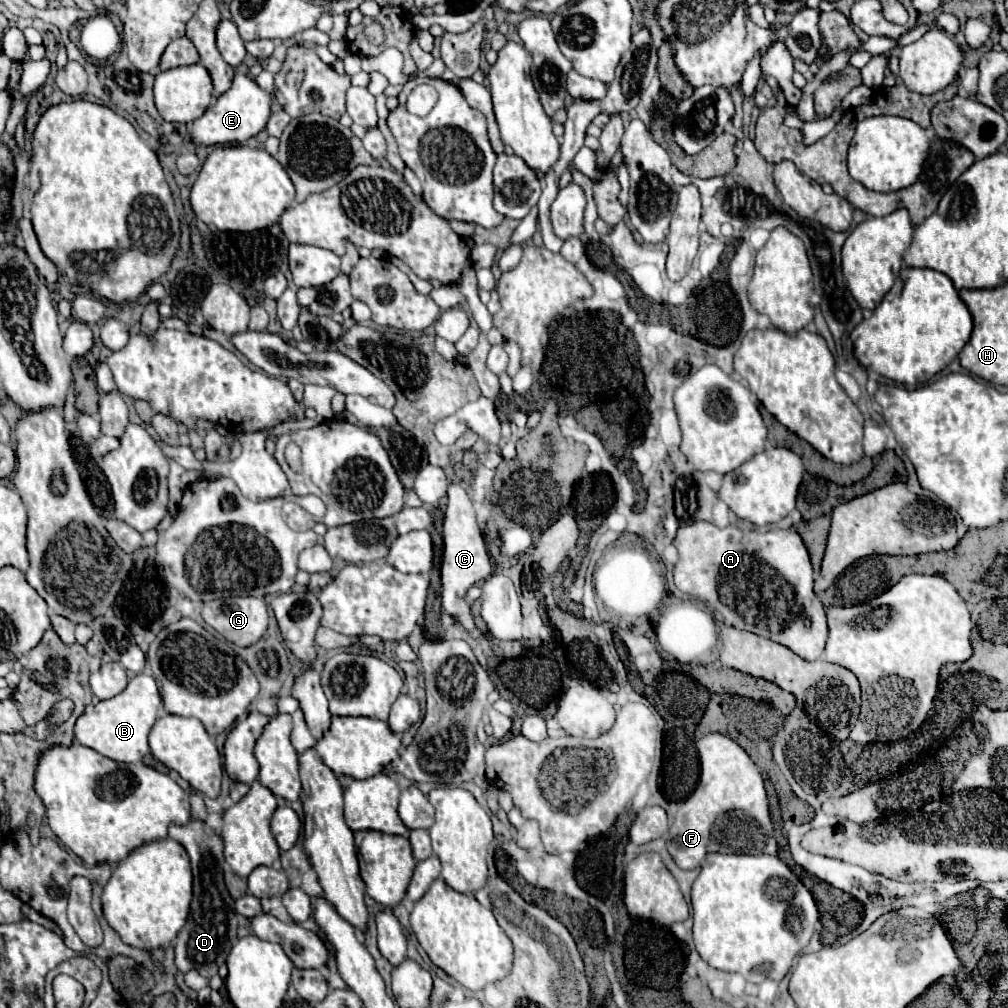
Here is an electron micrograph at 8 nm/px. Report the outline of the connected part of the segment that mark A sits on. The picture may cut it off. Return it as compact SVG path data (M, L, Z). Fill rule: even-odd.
M695 521L691 525L679 527L675 547L679 551L679 559L675 563L673 579L683 593L705 601L707 607L723 615L725 623L737 629L753 631L771 641L777 641L807 661L823 657L827 643L827 611L813 593L813 567L807 547L803 545L803 539L797 531L743 531L735 525L727 525L721 529L709 521Z

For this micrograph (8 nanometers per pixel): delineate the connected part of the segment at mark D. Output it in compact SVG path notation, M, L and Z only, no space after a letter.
M189 819L185 825L171 823L169 837L177 839L189 853L193 867L193 901L191 915L187 917L185 927L177 935L175 943L175 965L183 973L197 969L203 977L211 979L217 975L219 967L225 963L233 943L237 941L237 915L235 901L227 893L223 883L223 839L203 821Z

